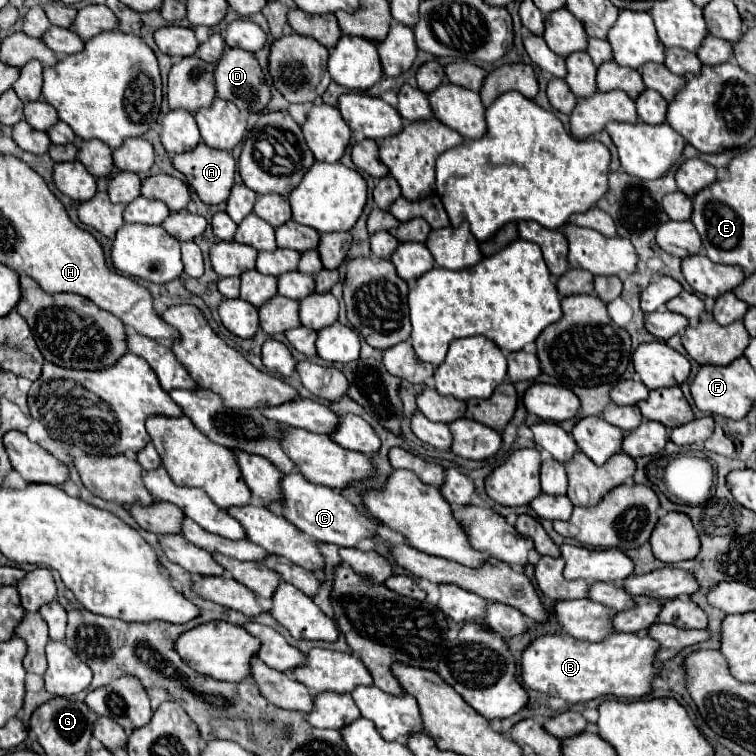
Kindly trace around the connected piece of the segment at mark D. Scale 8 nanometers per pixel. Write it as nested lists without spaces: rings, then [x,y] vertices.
[[[226,47],[224,55],[220,55],[220,59],[214,65],[214,81],[216,81],[216,95],[220,99],[232,101],[240,109],[242,115],[248,115],[248,111],[256,111],[256,113],[264,111],[264,107],[270,101],[270,89],[264,83],[262,69],[260,69],[258,61],[254,59],[254,55],[248,51],[240,51],[236,47],[234,49]]]

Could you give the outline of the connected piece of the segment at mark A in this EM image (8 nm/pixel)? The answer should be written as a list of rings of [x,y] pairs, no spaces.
[[[198,143],[192,151],[174,155],[172,165],[186,177],[188,185],[198,193],[202,203],[218,205],[228,199],[236,171],[236,161],[230,151]]]

